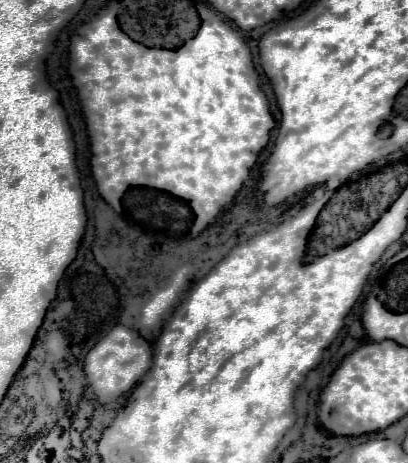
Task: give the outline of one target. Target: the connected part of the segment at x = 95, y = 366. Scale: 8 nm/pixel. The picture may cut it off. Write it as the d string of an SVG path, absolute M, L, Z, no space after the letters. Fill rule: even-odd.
M113 326L105 338L101 338L85 358L85 374L87 382L95 392L97 400L109 396L121 396L129 392L151 368L151 346L149 342L137 332L127 326Z

